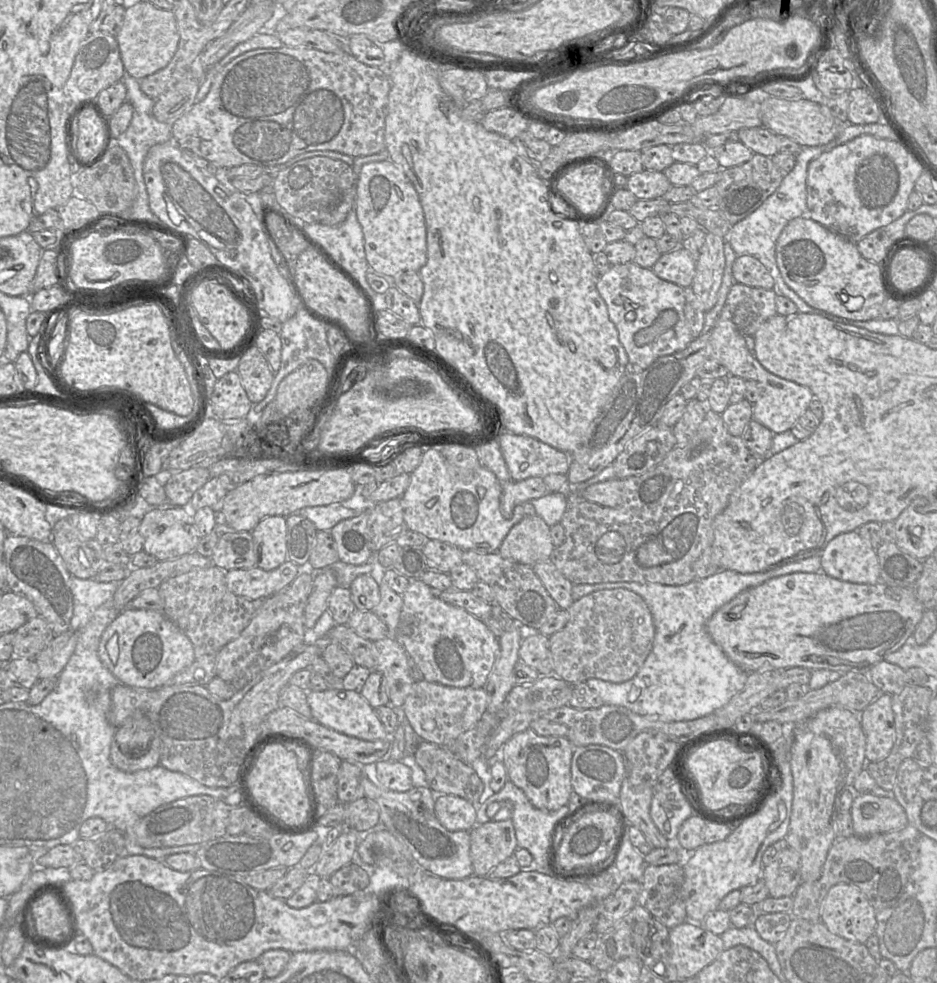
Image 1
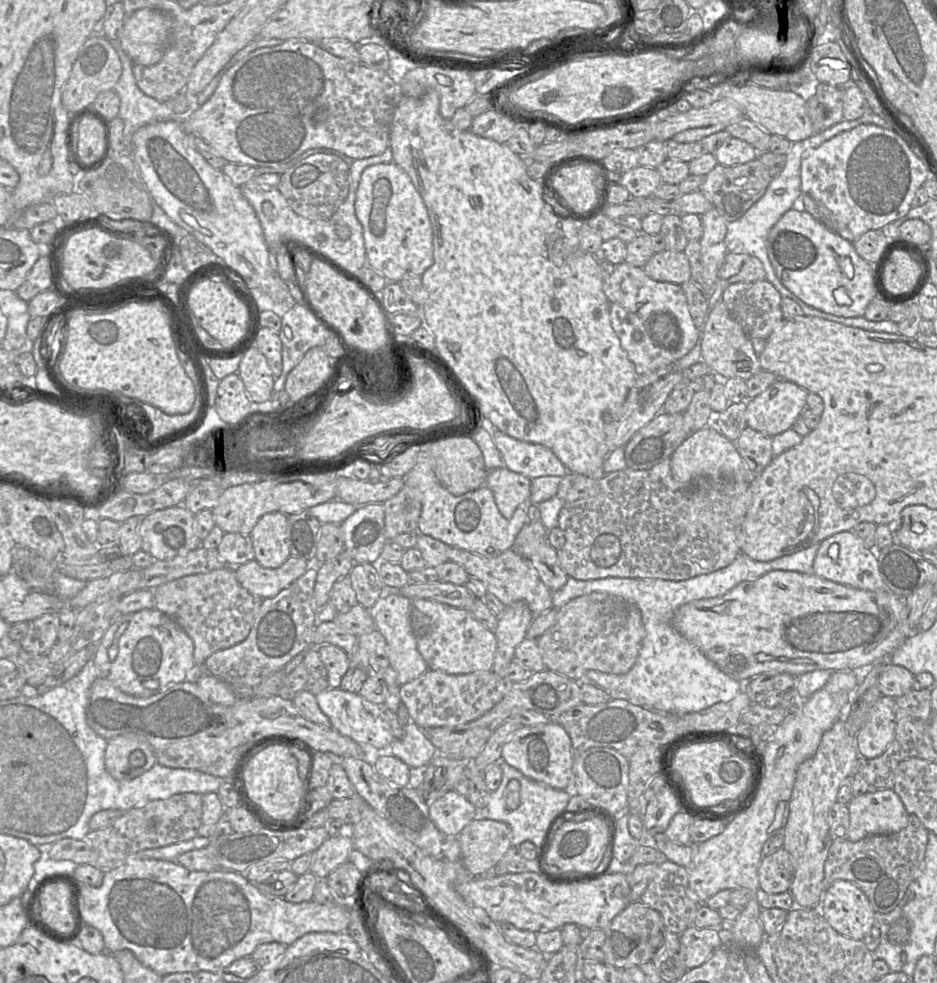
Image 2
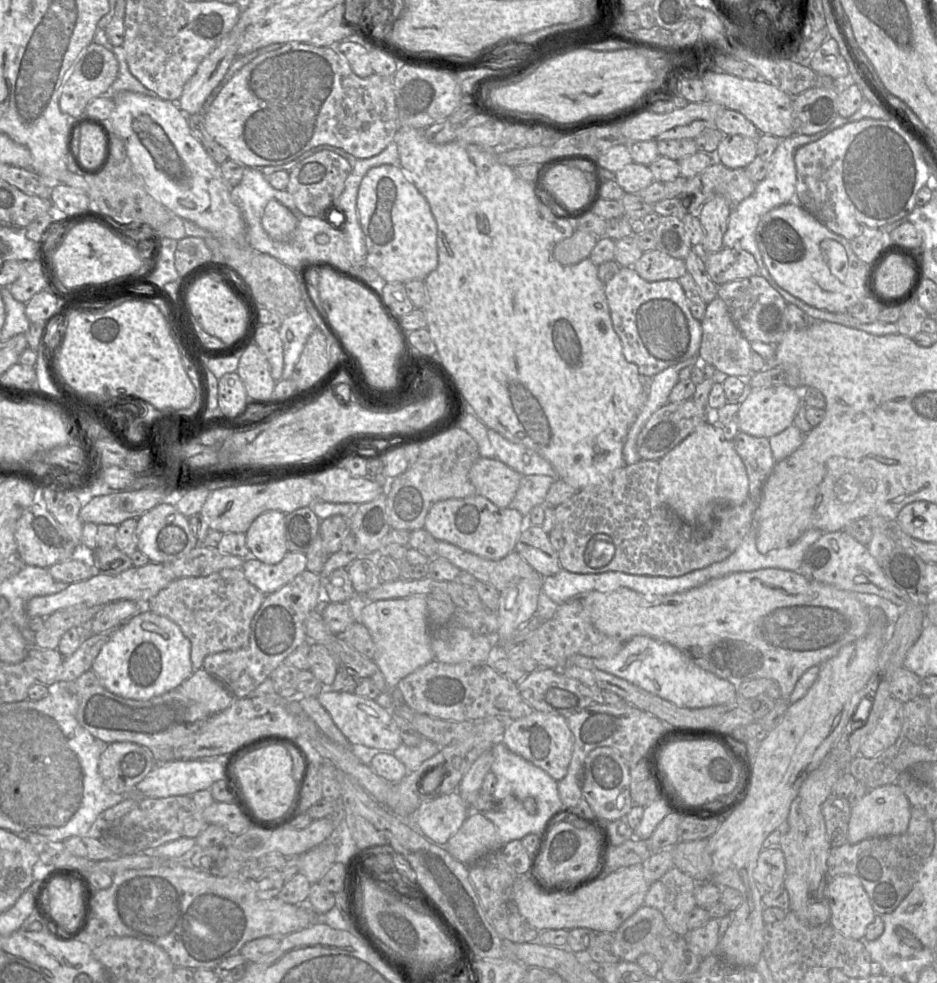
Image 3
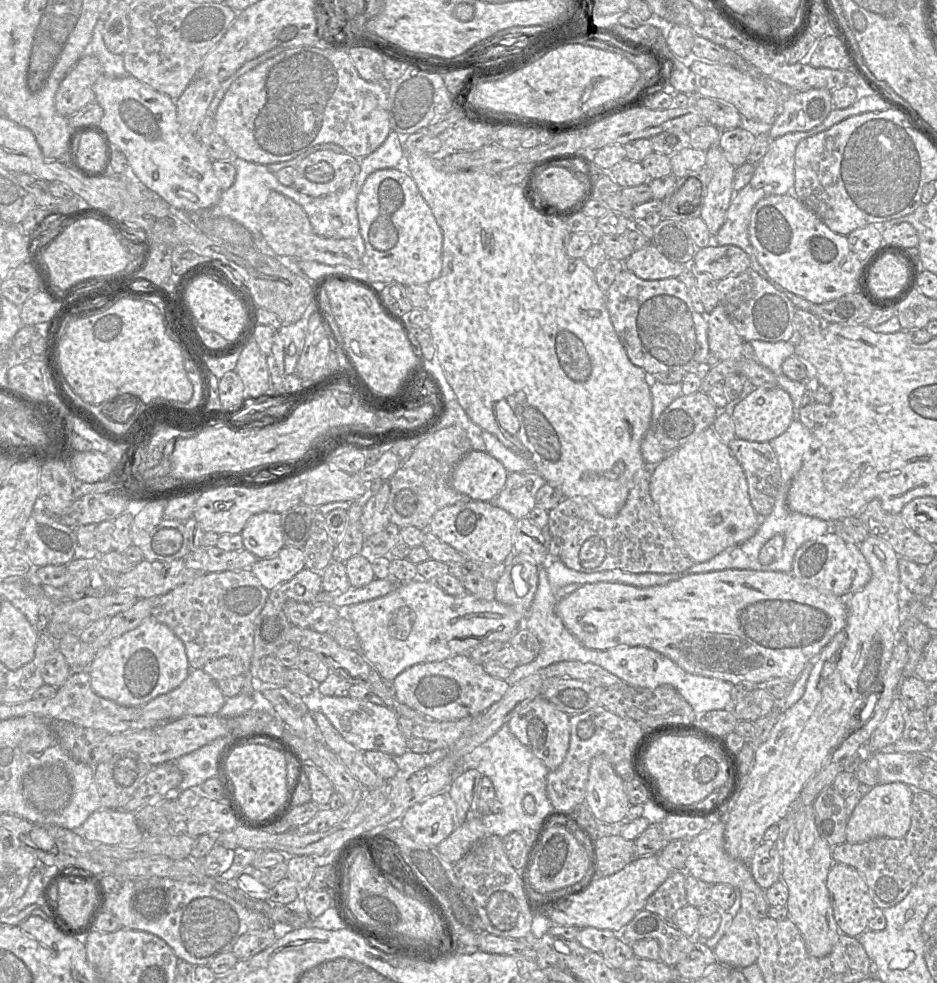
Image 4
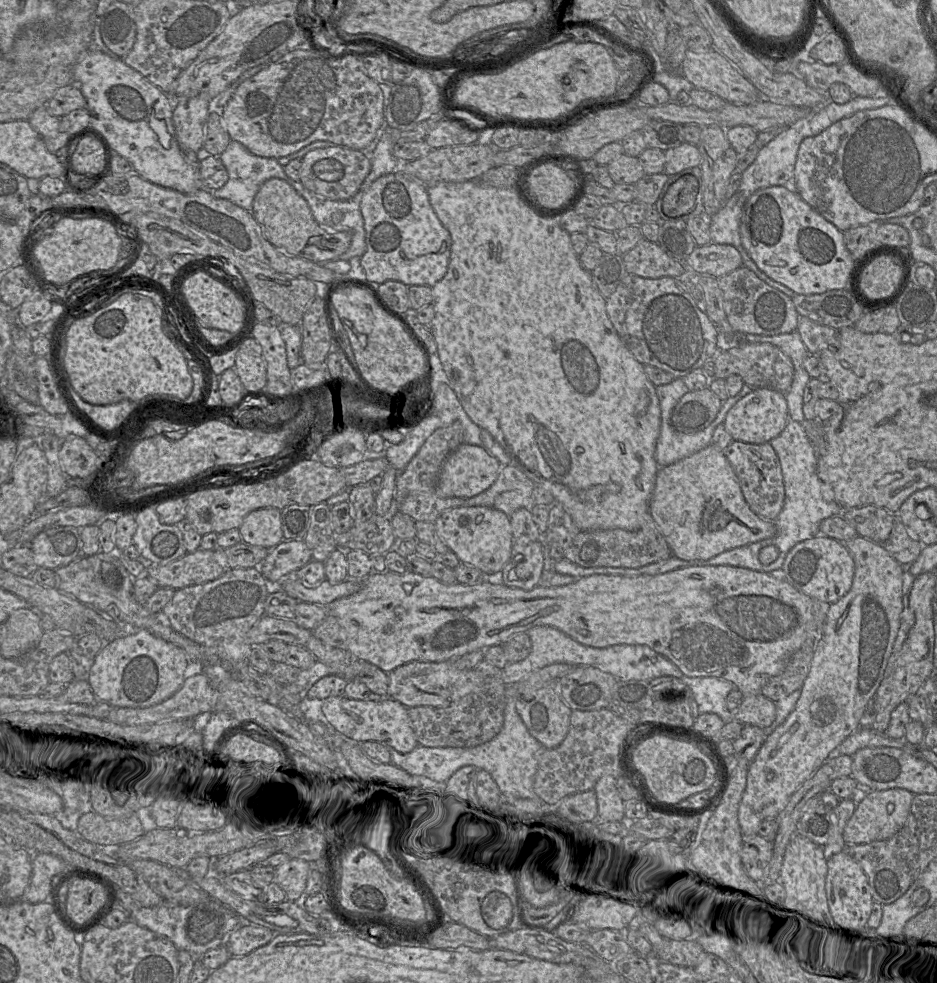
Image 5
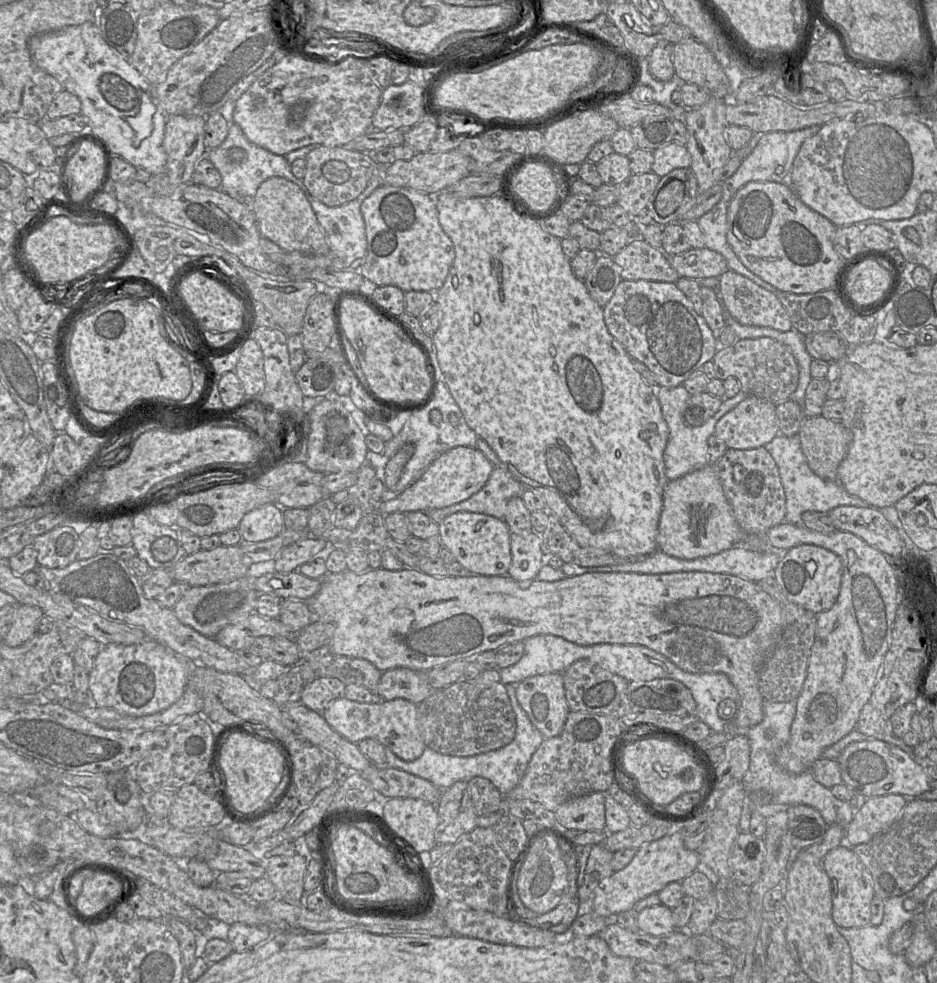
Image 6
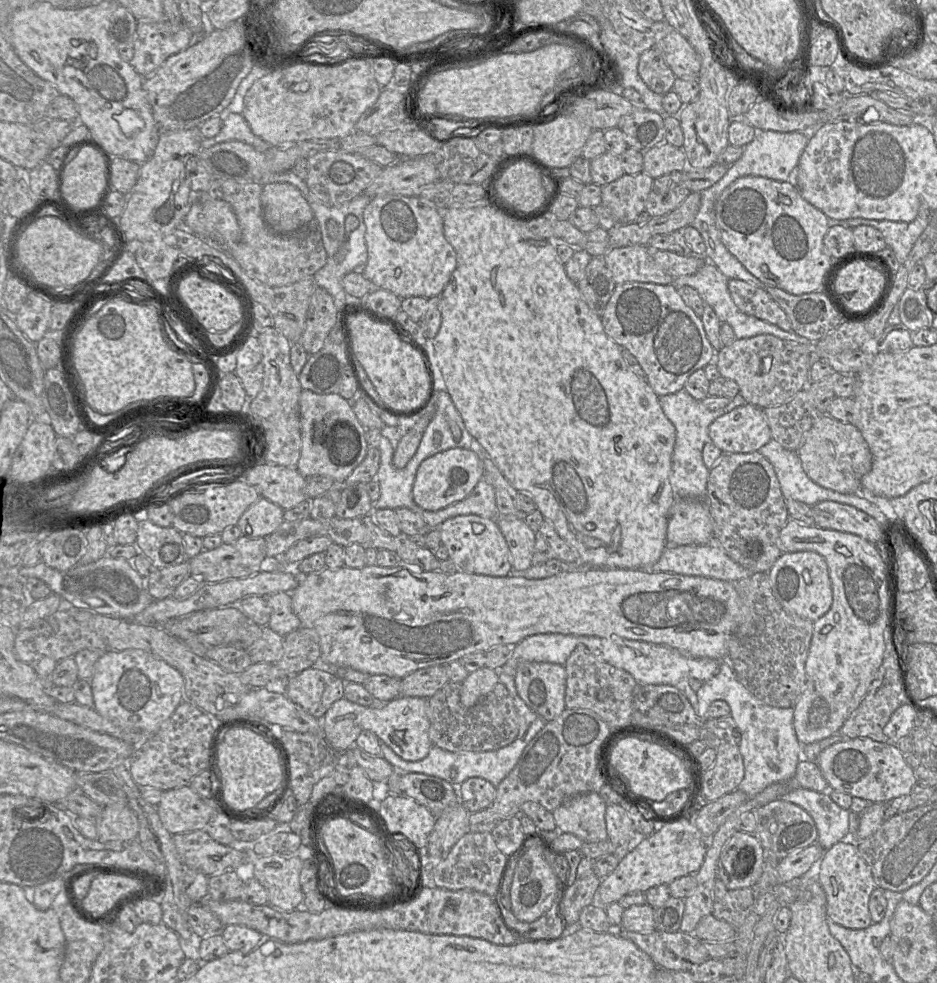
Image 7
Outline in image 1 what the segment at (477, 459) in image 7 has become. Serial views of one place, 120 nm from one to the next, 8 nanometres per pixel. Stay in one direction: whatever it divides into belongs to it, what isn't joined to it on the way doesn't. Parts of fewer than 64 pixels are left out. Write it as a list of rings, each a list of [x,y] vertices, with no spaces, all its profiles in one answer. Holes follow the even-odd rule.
[[[529,477],[521,481],[502,482],[500,510],[505,518],[511,518],[514,508],[529,500],[543,497],[550,493],[543,478]]]

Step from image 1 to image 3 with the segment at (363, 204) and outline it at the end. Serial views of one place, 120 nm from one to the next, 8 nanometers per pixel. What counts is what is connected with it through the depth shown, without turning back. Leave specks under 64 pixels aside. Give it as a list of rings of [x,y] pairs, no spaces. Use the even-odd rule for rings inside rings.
[[[398,165],[371,168],[361,181],[357,212],[366,244],[366,262],[380,276],[380,283],[406,283],[422,280],[438,266],[437,223],[429,203]]]

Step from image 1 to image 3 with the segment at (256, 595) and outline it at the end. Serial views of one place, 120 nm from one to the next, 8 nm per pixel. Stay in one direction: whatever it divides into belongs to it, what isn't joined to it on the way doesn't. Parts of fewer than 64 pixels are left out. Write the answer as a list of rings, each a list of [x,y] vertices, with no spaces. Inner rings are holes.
[[[288,551],[277,564],[263,563],[254,557],[244,560],[241,567],[246,579],[263,594],[276,592],[306,570],[307,557],[303,553]]]

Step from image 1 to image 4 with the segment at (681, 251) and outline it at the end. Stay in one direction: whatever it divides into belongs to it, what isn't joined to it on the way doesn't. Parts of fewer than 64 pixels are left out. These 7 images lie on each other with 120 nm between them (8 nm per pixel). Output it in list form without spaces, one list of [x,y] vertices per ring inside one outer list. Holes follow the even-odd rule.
[[[649,243],[634,251],[625,261],[624,268],[644,280],[660,280],[677,277],[686,264],[668,260],[657,248]]]

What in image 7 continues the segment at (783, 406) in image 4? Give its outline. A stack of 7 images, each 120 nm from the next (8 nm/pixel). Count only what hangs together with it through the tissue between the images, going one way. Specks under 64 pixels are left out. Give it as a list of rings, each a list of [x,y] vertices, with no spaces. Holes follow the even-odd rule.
[[[748,403],[715,419],[708,434],[724,454],[755,452],[772,439],[763,409]]]

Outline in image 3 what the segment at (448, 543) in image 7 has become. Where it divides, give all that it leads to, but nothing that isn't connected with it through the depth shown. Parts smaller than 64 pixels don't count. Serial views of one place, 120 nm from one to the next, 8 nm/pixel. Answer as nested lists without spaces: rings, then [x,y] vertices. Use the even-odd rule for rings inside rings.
[[[482,495],[438,501],[430,508],[424,529],[437,541],[445,541],[488,560],[500,560],[515,551],[523,531],[523,514],[500,508]]]

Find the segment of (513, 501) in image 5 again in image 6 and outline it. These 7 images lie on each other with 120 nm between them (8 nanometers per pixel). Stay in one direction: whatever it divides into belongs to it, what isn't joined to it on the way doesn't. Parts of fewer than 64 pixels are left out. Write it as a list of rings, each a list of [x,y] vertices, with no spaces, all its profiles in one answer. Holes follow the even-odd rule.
[[[495,466],[486,484],[470,498],[441,508],[441,517],[457,512],[483,513],[503,519],[509,500],[521,497],[525,486],[504,466]]]

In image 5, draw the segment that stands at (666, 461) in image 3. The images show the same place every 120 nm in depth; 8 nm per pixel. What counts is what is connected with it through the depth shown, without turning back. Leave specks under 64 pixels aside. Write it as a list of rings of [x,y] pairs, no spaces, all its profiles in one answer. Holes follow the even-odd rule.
[[[713,443],[658,470],[649,502],[649,512],[668,543],[673,556],[685,560],[708,560],[727,550],[773,537],[773,522],[756,515],[742,494],[739,481],[724,452]]]

